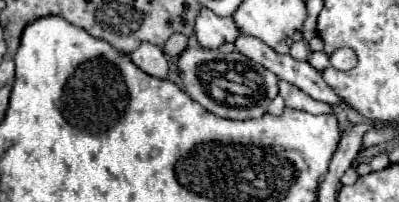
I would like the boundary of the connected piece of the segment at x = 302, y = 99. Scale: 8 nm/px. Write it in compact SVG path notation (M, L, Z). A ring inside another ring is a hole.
M280 80L278 86L280 86L280 96L284 98L286 106L292 106L296 110L306 110L310 114L332 114L330 104L324 104L324 102L318 102L318 100L310 98L308 94L298 90L298 86L294 86L290 82L284 82L284 80Z

